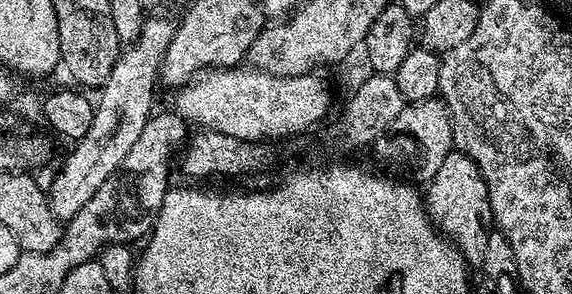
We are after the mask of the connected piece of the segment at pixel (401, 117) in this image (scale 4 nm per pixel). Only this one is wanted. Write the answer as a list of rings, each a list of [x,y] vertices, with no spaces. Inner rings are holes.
[[[440,99],[404,104],[402,111],[398,111],[398,119],[394,119],[390,132],[375,142],[375,149],[378,156],[385,157],[388,161],[397,161],[413,177],[413,182],[427,183],[437,173],[438,167],[442,167],[446,155],[454,152],[452,120],[447,105]]]

